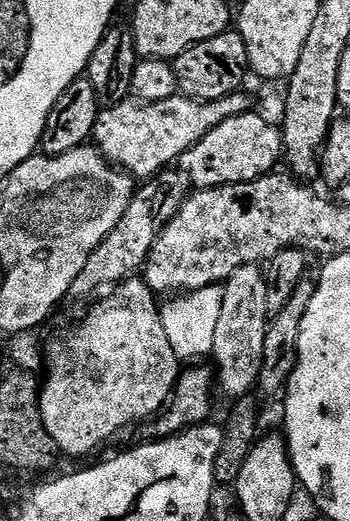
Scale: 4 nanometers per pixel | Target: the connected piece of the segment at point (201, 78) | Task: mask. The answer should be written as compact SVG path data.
M226 31L215 35L215 39L203 39L203 43L187 47L187 51L173 58L171 64L178 90L196 101L214 101L238 92L245 75L250 72L247 46L238 31Z

